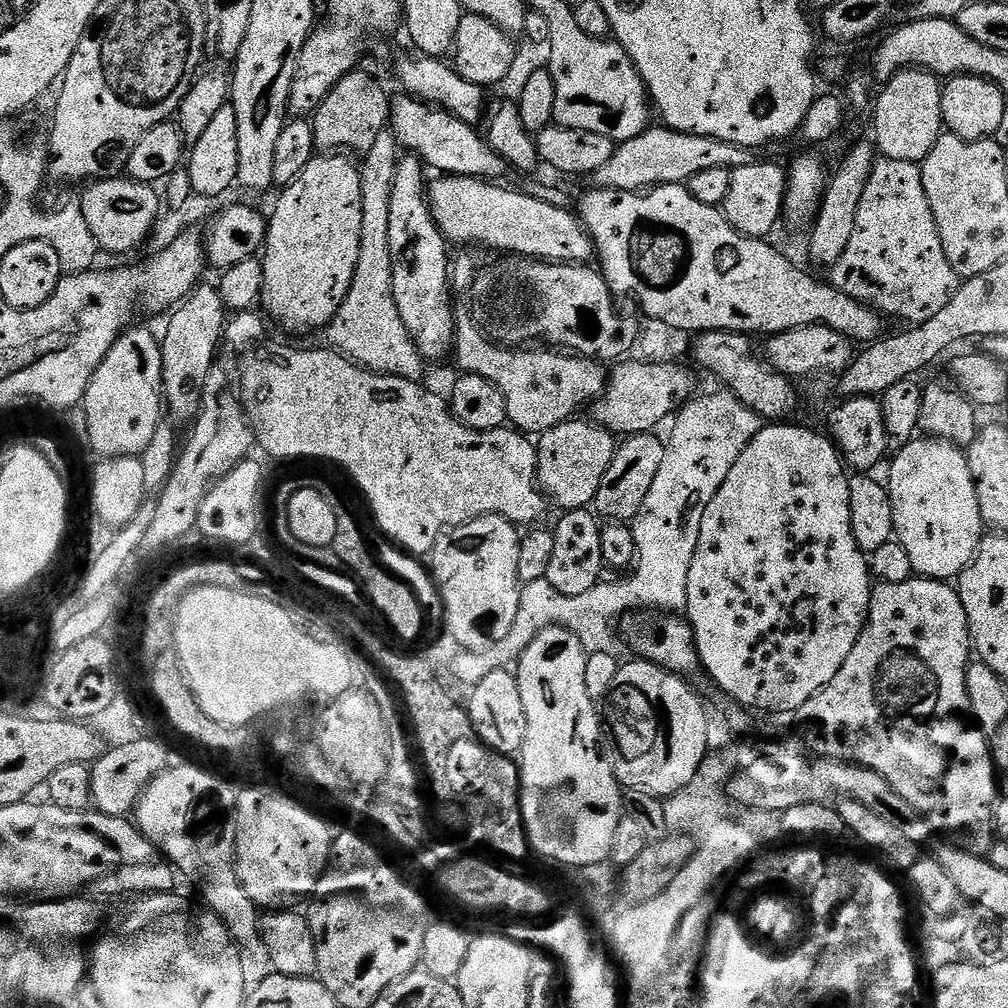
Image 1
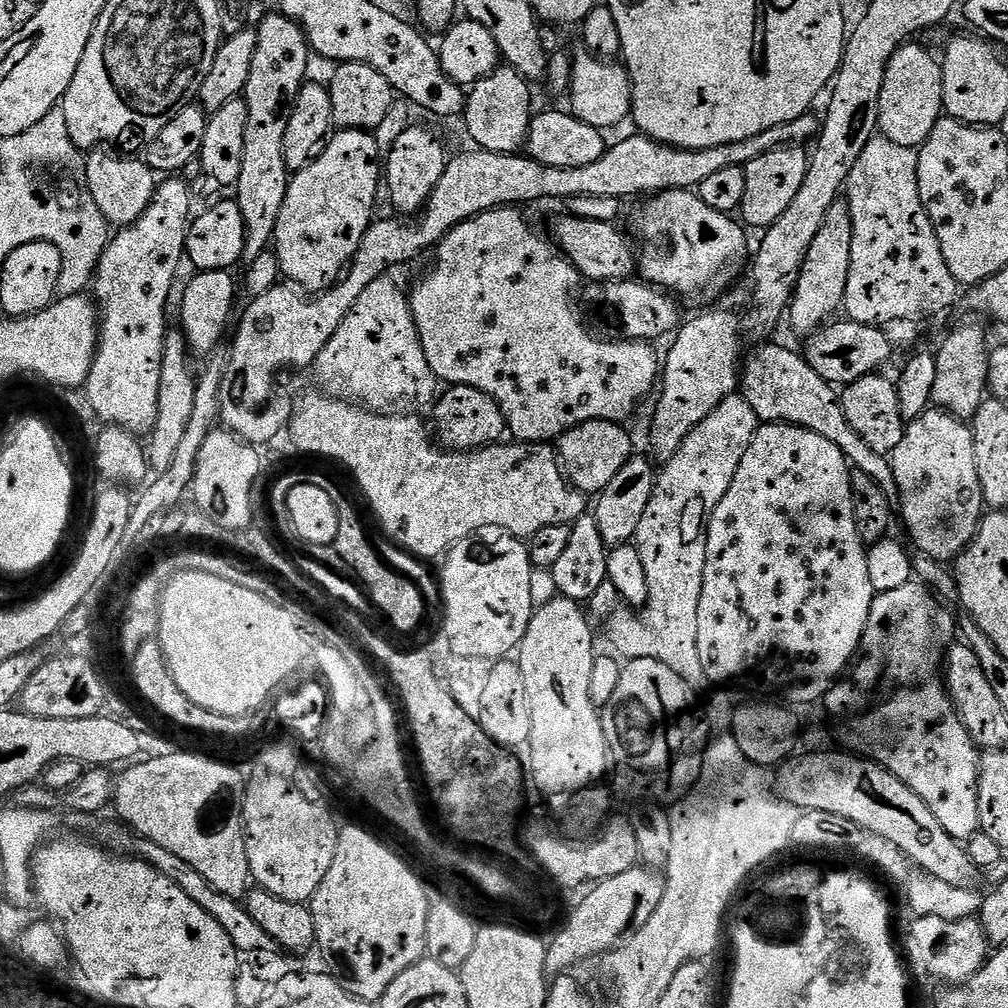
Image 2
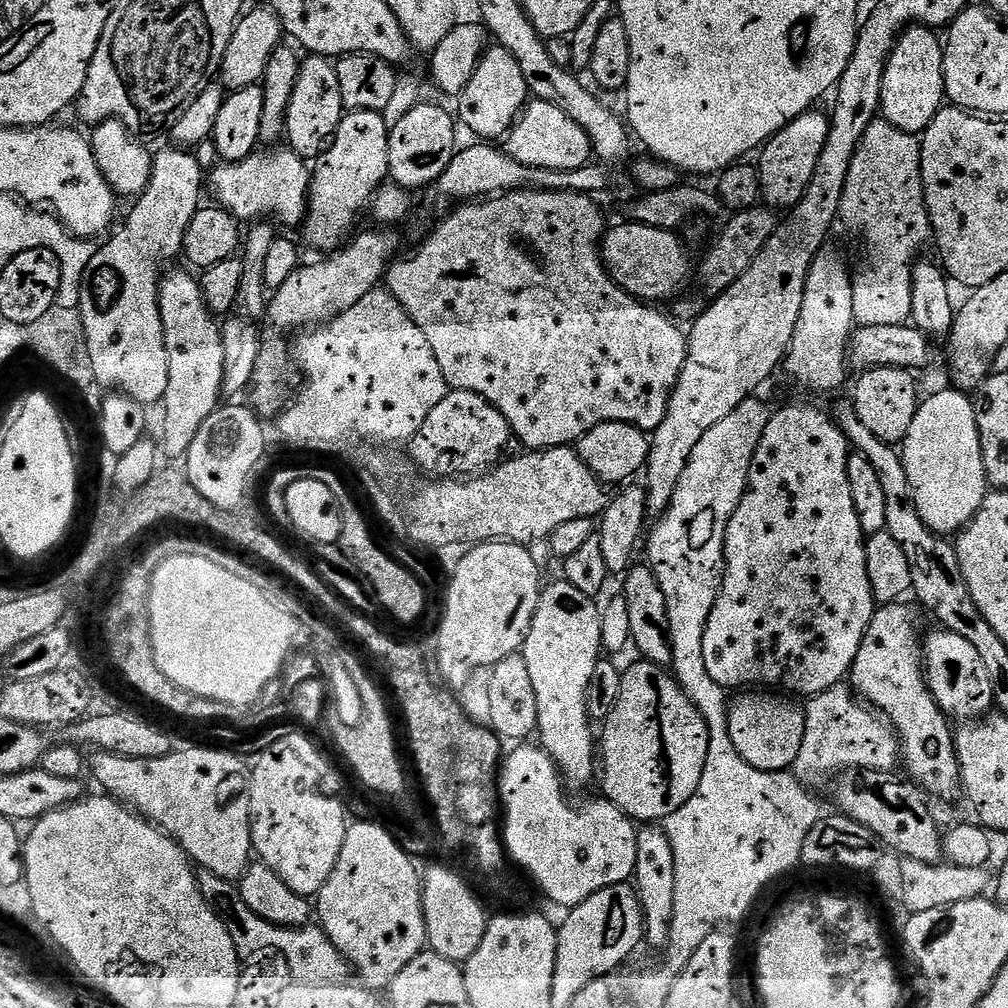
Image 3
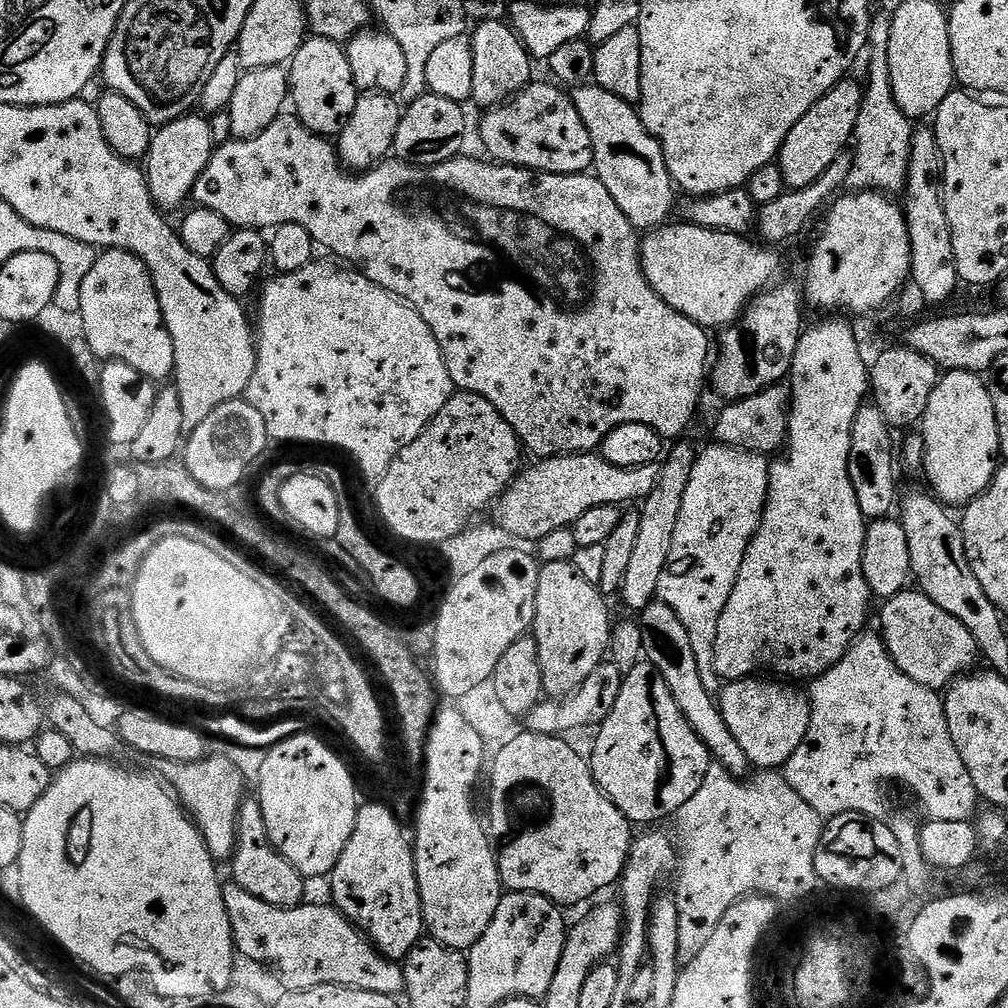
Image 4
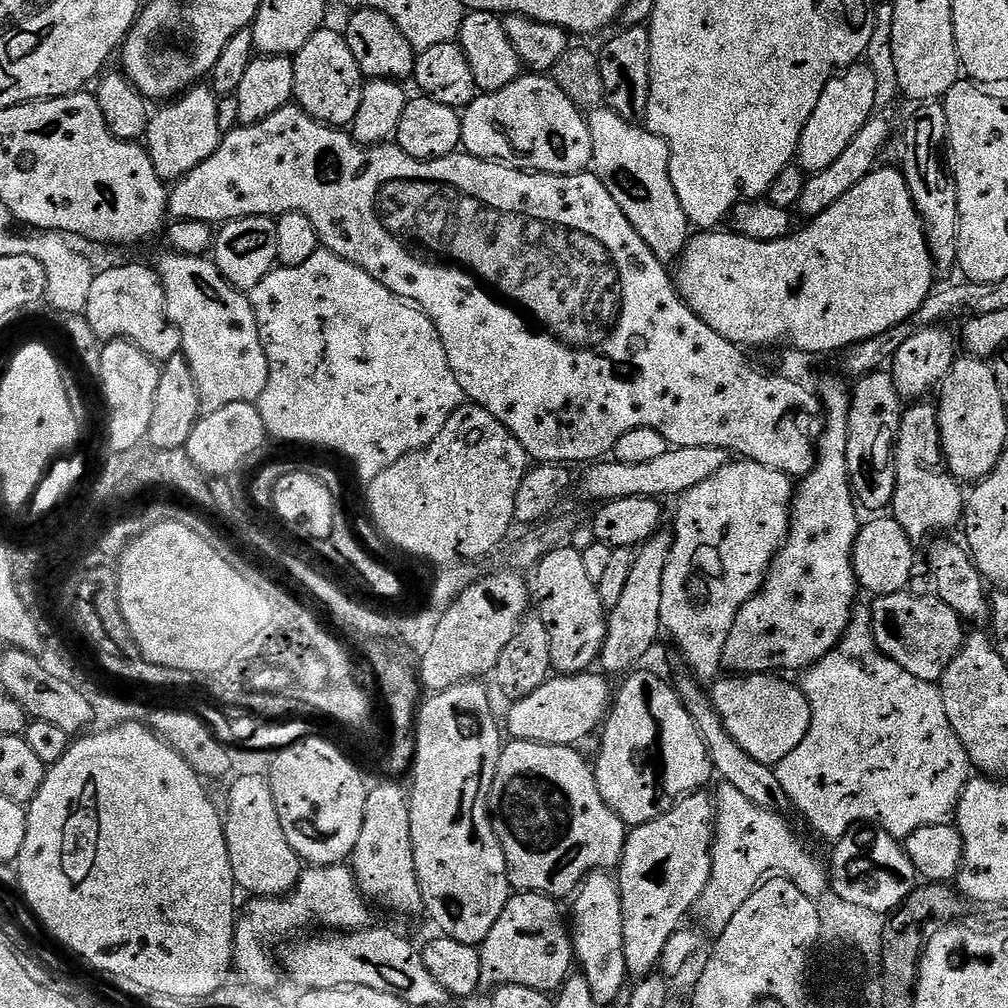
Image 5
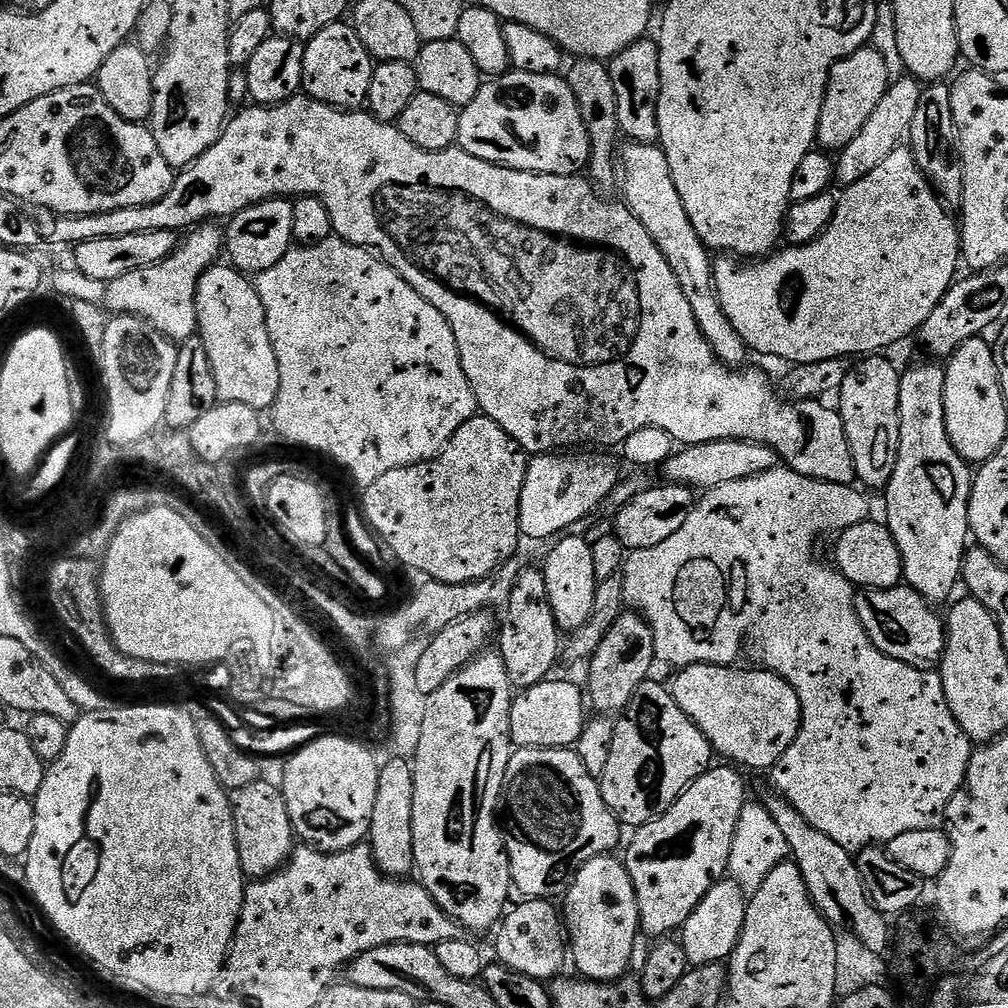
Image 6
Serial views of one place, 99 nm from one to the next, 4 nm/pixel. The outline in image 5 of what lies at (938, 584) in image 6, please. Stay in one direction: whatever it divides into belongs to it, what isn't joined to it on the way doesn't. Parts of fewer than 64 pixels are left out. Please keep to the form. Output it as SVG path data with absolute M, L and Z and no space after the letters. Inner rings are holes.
M912 402L903 409L900 418L900 436L896 439L896 493L890 505L891 519L896 520L906 530L908 537L914 542L920 542L927 532L944 534L947 528L961 523L966 492L961 481L957 480L944 462L944 451L940 445L940 413L937 405L924 404L928 402Z

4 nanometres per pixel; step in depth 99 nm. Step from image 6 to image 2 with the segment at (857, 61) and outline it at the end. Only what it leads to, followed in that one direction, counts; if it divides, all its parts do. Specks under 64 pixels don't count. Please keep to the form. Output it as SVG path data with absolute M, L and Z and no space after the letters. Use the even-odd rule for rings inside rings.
M785 146L770 150L770 154L762 154L754 158L749 164L743 165L746 174L746 194L742 194L739 215L744 216L743 223L749 229L760 228L766 230L782 214L786 214L786 206L794 202L798 190L802 190L802 182L806 178L809 153L800 146Z

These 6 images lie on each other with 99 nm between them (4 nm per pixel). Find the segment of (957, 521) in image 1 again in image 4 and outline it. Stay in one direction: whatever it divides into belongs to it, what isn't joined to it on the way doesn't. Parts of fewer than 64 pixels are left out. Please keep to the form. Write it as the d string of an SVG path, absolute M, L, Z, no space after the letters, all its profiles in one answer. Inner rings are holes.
M945 371L937 379L934 394L930 394L922 421L922 435L922 472L928 475L927 487L937 500L948 506L967 506L992 485L1001 454L998 418L983 375Z

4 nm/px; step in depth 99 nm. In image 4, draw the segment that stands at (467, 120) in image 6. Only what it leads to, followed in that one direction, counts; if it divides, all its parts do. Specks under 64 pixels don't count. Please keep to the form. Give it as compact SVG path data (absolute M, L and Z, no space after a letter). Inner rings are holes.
M533 82L511 100L483 113L480 140L493 161L563 176L578 176L592 168L590 134L582 118L578 118L571 95L563 87L552 84Z

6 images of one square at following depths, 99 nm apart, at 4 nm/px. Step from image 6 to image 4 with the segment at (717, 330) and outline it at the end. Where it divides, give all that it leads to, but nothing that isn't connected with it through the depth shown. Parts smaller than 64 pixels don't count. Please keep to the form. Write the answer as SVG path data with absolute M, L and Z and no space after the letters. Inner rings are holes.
M595 82L573 87L570 95L578 110L578 118L582 118L590 134L594 175L600 179L602 186L606 186L606 190L610 190L610 198L618 202L618 210L626 214L626 218L637 230L651 230L669 223L671 216L668 215L676 204L678 192L674 187L670 170L666 166L662 146L652 137L650 130L646 130L639 111L622 98L618 98L618 94L610 94L610 90L600 87Z

